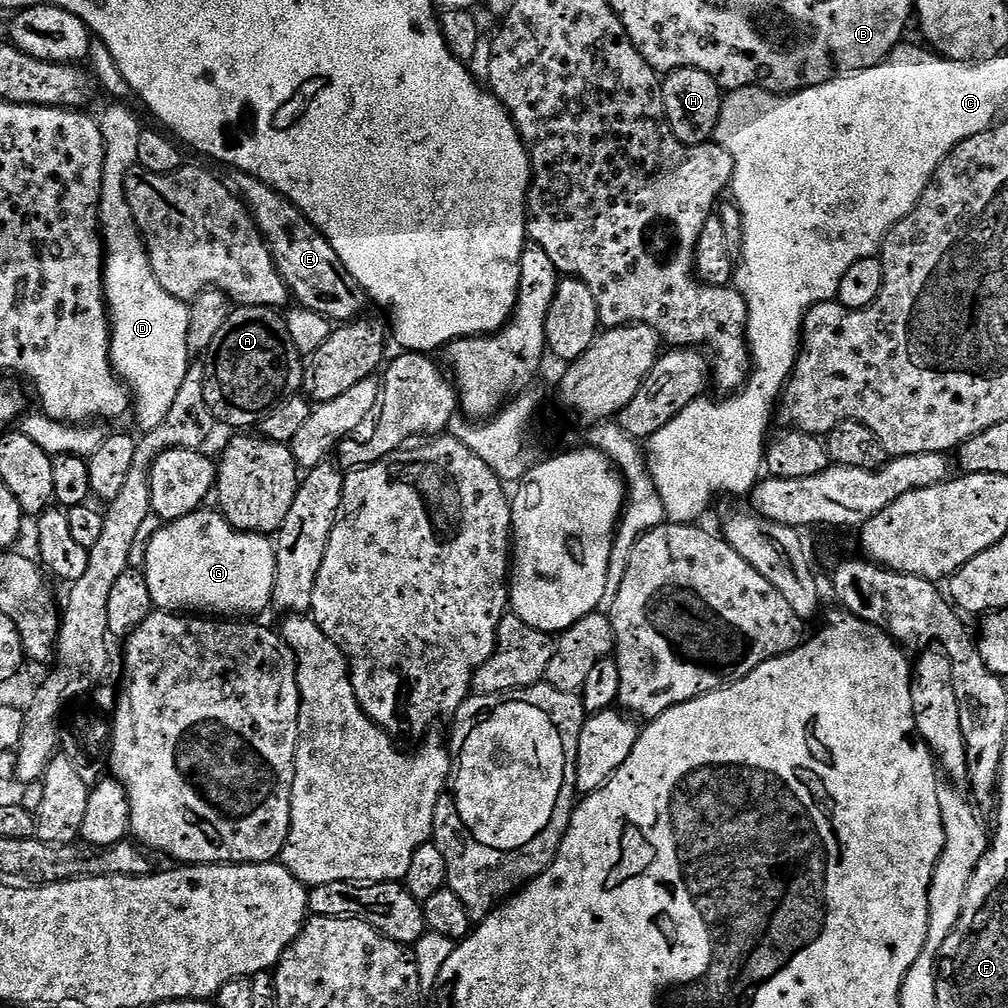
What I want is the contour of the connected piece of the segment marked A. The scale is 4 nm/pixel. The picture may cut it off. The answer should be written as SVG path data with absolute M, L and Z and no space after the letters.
M233 307L230 318L222 322L222 330L214 334L208 348L204 366L204 389L206 406L210 406L212 417L221 425L229 424L232 430L248 430L259 425L262 418L274 406L297 395L304 386L304 360L302 353L294 346L288 333L285 317L275 308Z

